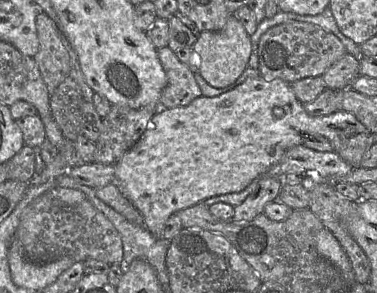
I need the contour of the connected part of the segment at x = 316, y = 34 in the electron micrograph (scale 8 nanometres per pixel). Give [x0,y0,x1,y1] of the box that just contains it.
[258,21,346,84]

